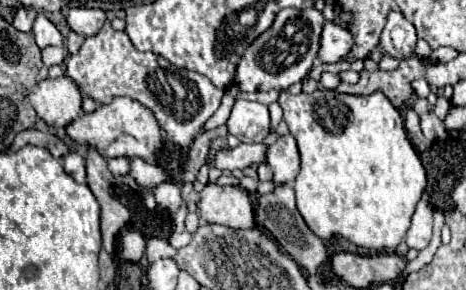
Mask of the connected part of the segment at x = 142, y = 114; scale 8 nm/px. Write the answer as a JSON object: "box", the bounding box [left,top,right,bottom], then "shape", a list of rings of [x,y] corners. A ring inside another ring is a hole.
{"box":[63,97,163,159],"shape":[[[115,97],[111,103],[101,105],[93,113],[85,113],[79,119],[75,119],[73,123],[65,125],[63,137],[67,137],[69,141],[73,141],[77,145],[93,147],[105,159],[109,159],[109,157],[129,157],[129,159],[143,157],[143,159],[147,159],[163,143],[161,127],[155,123],[155,117],[151,115],[151,111],[147,111],[147,107],[143,107],[141,103],[135,103],[133,99],[127,99],[127,97]]]}

